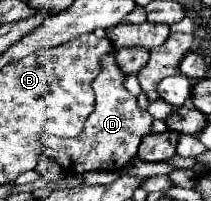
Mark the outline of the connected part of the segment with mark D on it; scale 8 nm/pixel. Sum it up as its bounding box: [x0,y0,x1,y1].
[41,50,153,174]

